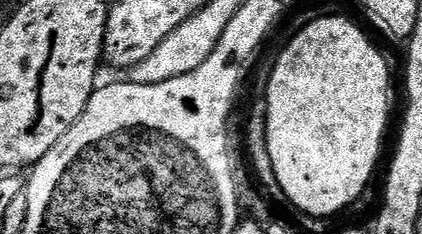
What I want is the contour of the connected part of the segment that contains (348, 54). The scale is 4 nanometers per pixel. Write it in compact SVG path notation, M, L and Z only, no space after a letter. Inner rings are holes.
M324 16L321 20L312 20L284 49L272 68L272 77L268 80L268 149L274 174L284 191L284 200L293 204L296 212L305 212L307 216L332 218L335 212L348 208L368 188L372 175L376 172L376 163L380 160L380 147L384 144L384 131L388 128L388 64L384 56L368 41L368 36L352 20L344 16Z

